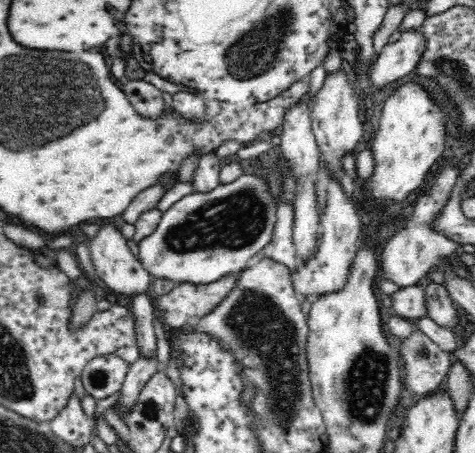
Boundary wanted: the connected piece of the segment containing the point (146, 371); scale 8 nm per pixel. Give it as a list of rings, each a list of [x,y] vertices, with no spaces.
[[[139,357],[136,362],[129,365],[118,398],[111,407],[112,410],[115,410],[115,414],[119,414],[121,420],[124,420],[132,412],[132,407],[137,403],[140,396],[141,388],[144,388],[146,382],[158,370],[156,357],[153,359]]]

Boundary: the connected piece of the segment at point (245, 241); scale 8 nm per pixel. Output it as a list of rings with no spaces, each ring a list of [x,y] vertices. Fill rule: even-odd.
[[[242,175],[231,184],[218,185],[210,192],[194,192],[184,196],[163,212],[151,234],[138,241],[138,261],[141,266],[151,275],[154,283],[166,279],[175,285],[184,282],[208,285],[231,273],[244,271],[272,238],[279,198],[275,190],[270,191],[270,185],[266,178]]]

